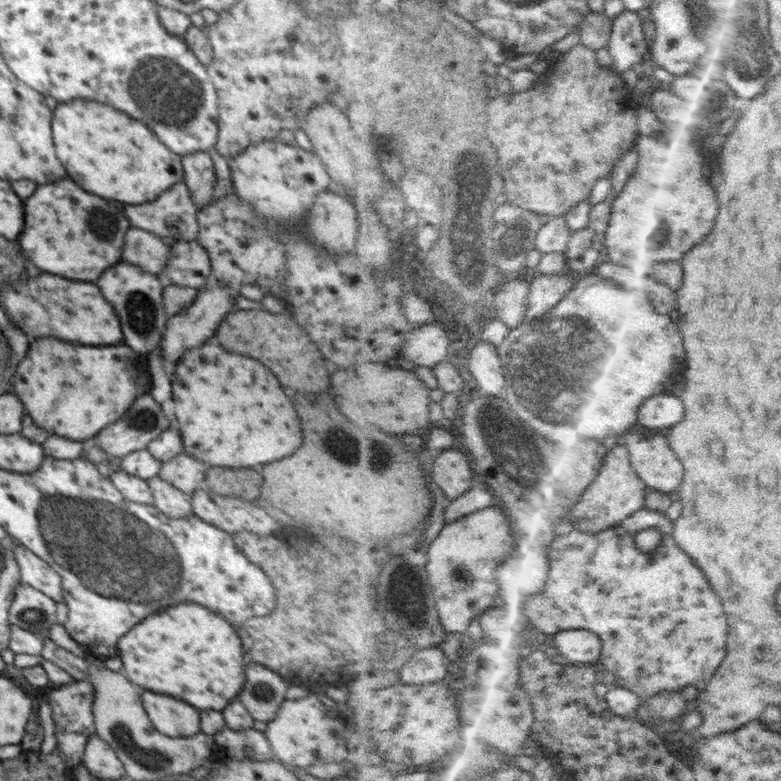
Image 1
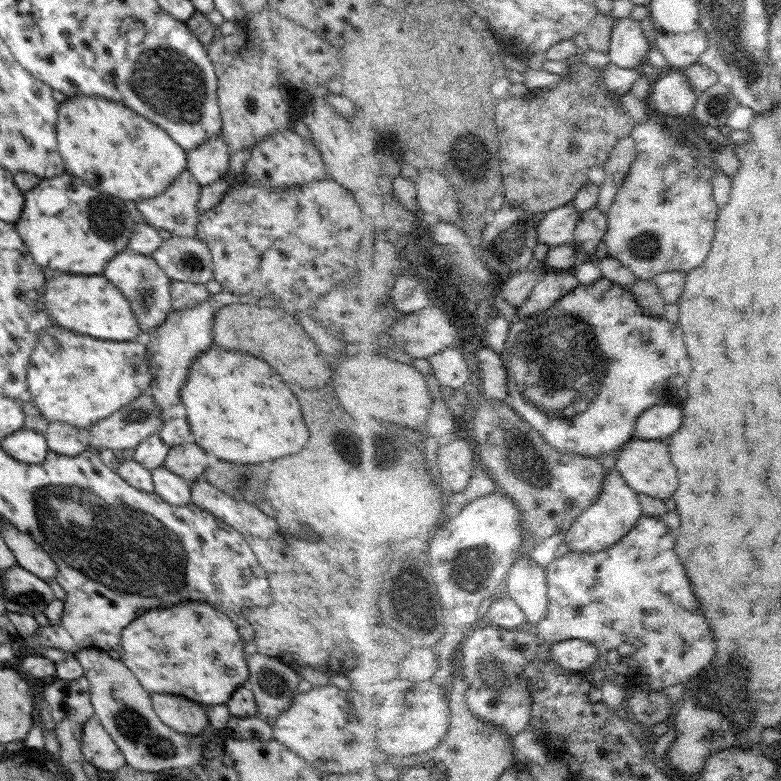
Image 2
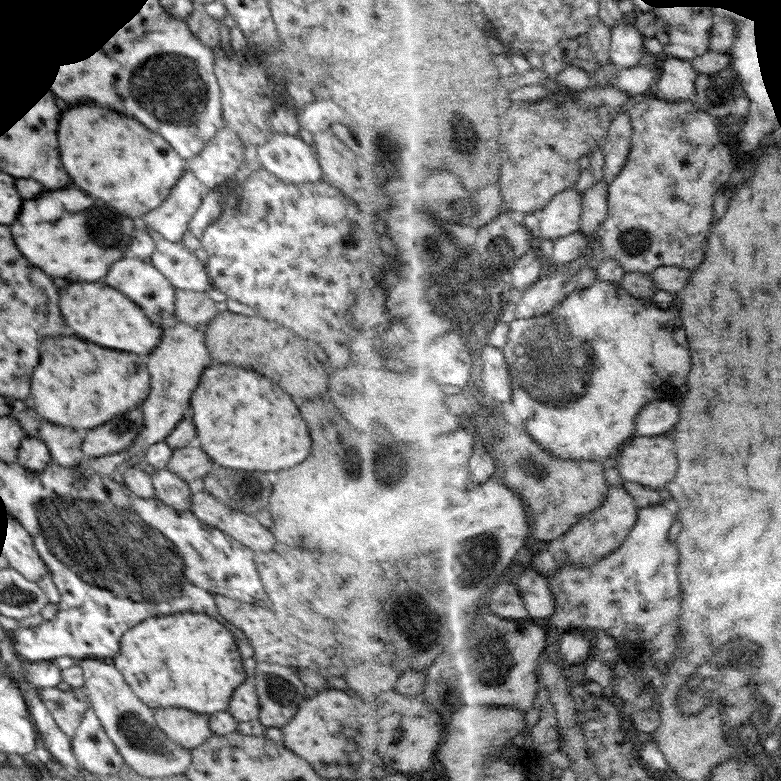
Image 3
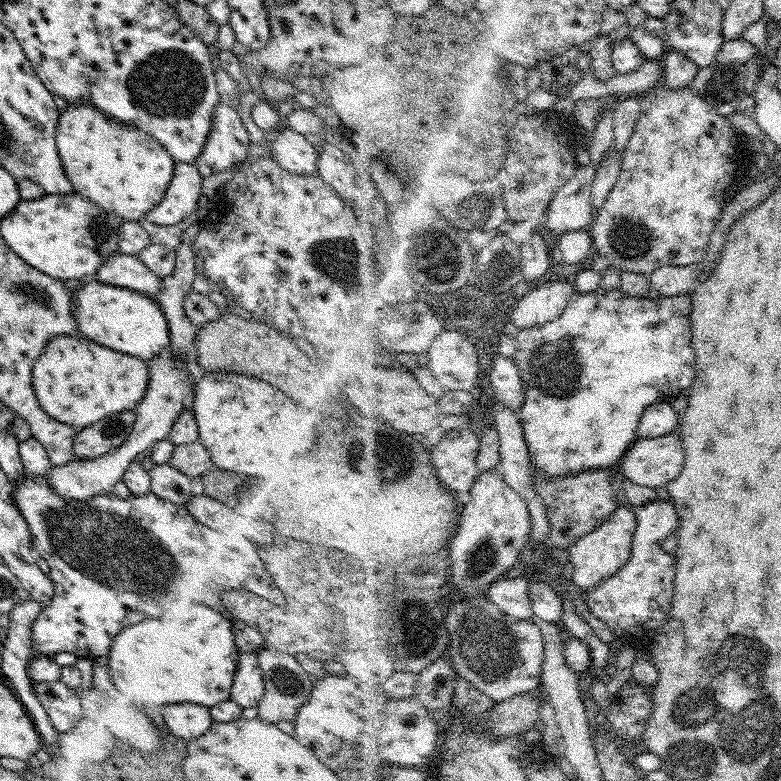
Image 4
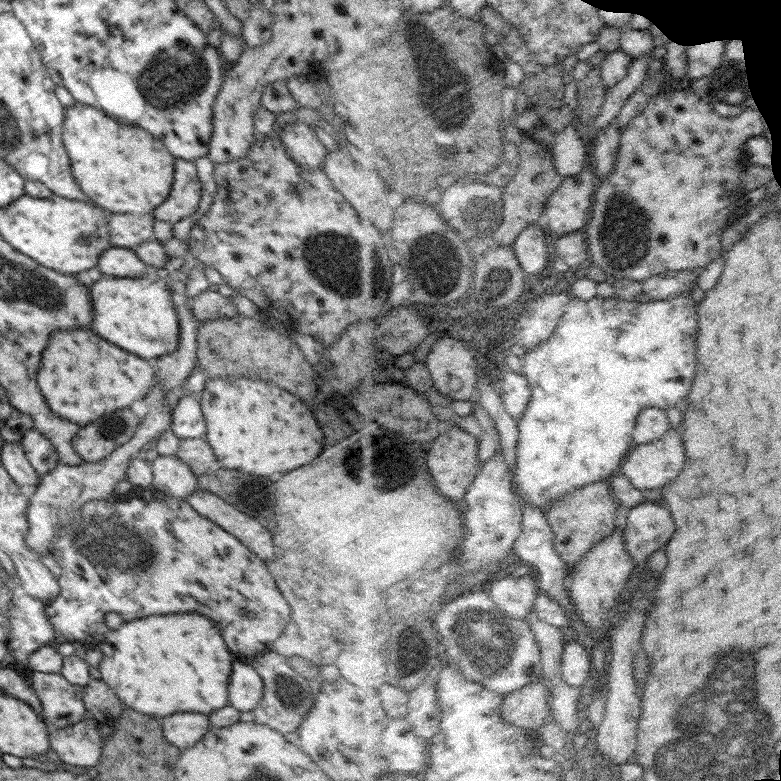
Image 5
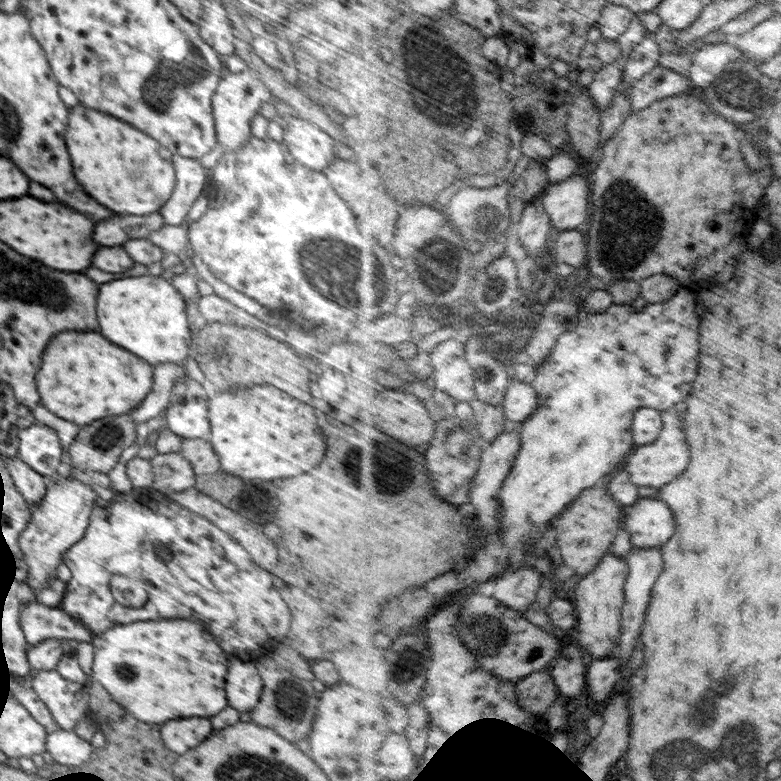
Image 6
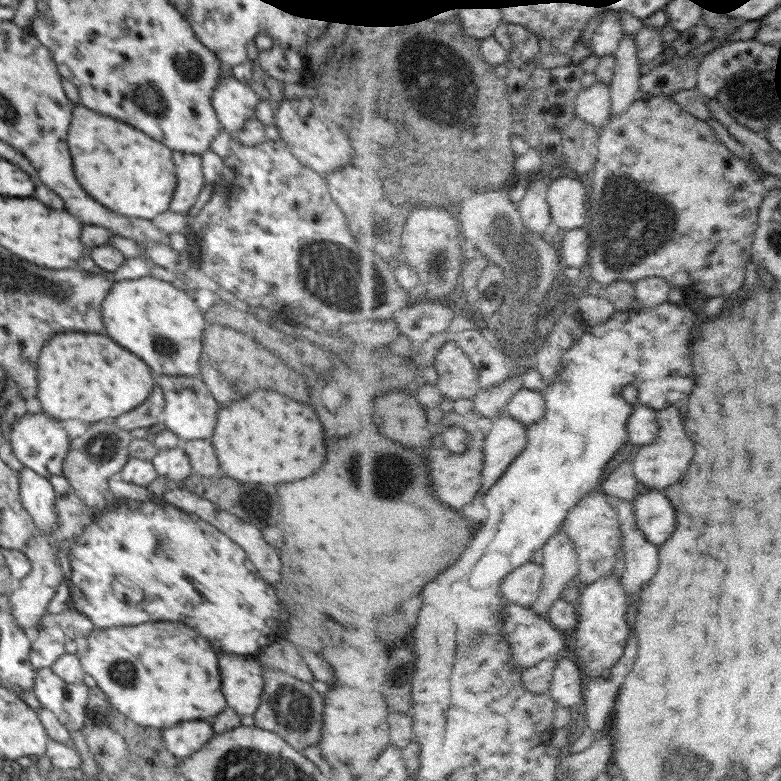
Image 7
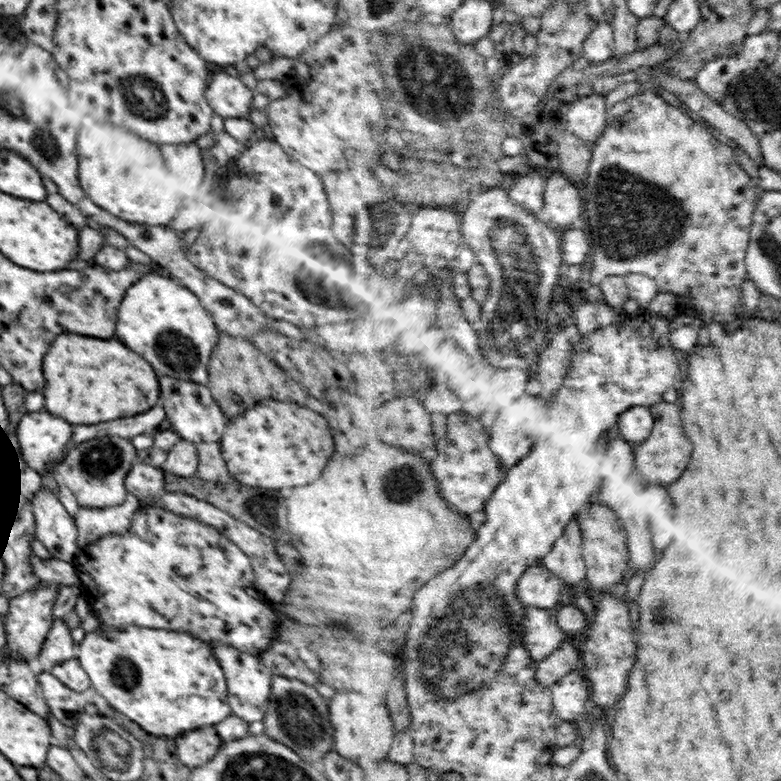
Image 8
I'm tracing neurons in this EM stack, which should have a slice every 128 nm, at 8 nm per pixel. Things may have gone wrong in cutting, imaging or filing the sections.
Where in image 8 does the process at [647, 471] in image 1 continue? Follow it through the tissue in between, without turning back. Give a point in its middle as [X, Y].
[665, 457]

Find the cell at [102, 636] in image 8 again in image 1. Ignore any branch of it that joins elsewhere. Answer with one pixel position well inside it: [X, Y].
[185, 651]

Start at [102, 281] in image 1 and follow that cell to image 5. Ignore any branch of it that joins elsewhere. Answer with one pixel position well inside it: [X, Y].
[118, 263]

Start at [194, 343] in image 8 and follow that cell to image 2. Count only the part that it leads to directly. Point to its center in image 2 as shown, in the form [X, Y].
[89, 304]

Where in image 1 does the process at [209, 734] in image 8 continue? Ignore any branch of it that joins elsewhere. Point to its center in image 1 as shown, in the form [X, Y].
[176, 719]

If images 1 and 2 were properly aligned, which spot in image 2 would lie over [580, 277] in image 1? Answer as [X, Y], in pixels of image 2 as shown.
[583, 269]

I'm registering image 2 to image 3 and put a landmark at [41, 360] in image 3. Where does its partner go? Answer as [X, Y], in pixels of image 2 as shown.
[40, 354]

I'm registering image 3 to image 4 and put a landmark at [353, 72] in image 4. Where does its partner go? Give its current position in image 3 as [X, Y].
[357, 73]

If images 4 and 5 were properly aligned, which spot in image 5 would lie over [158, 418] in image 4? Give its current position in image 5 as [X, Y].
[161, 413]

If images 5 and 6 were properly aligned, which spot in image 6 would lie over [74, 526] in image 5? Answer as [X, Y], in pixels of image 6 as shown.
[74, 526]

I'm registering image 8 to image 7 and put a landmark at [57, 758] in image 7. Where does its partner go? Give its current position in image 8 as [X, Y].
[62, 761]

